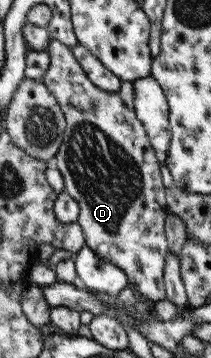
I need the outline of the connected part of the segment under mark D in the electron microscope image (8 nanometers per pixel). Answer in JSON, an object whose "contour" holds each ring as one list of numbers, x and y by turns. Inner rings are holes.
{"contour":[[49,37,48,48,46,49,49,65,43,72,41,81,45,84,45,87,49,90,49,93,55,98,56,104,61,108,61,113,64,115,66,121,66,129,62,134,62,140,58,147,56,156,53,158,51,164,57,168,57,171,61,174,64,183,64,192,72,197,77,203,79,211,76,222,81,228,84,245,86,245,93,253,100,257,103,261,108,261,113,265,116,265,127,278,129,285,136,287,135,291,139,295,143,295,145,299,150,299,151,302,161,301,165,297,165,290,163,285,163,272,162,267,164,259,167,253,167,241,165,240,165,234,163,234,163,221,168,214,164,200,164,187,160,176,159,165,151,144,149,143,145,129,141,126,141,122,136,118,134,109,132,106,133,101,133,86,130,82,119,82,119,88,114,92,107,92,103,89,99,89,93,82,89,81,89,78,83,73,78,61,75,61,74,55,70,52,68,46,63,45,60,41]]}

